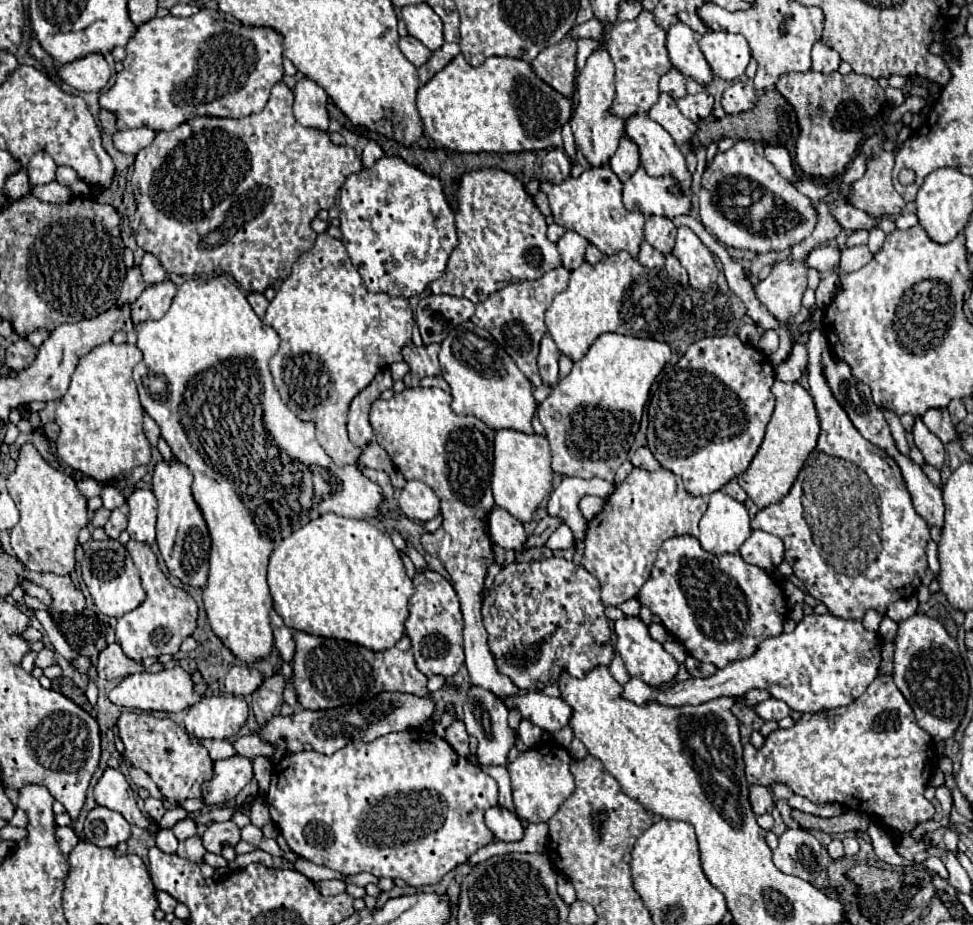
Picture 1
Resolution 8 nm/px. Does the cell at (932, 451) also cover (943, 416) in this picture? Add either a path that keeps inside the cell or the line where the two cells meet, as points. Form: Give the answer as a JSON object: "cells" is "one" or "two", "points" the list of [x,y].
{"cells":"two","points":[[921,418],[923,420],[923,423],[927,426],[927,429],[931,431],[933,435],[936,435],[944,444]]}

